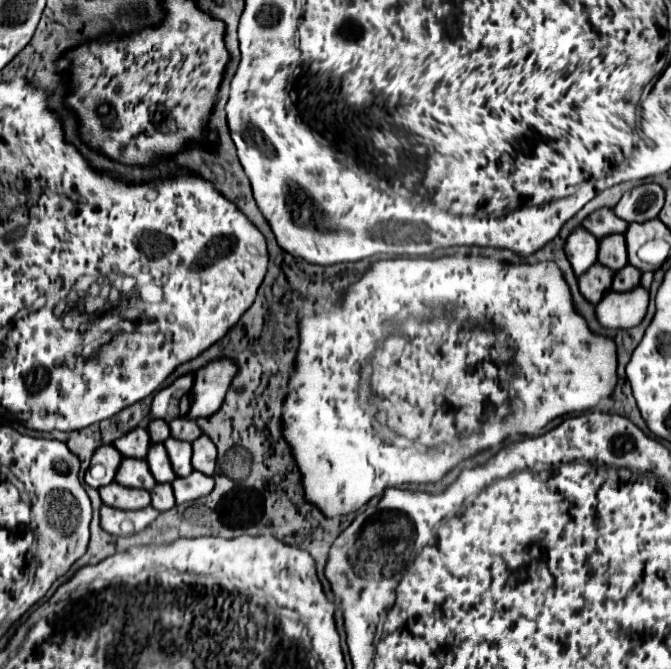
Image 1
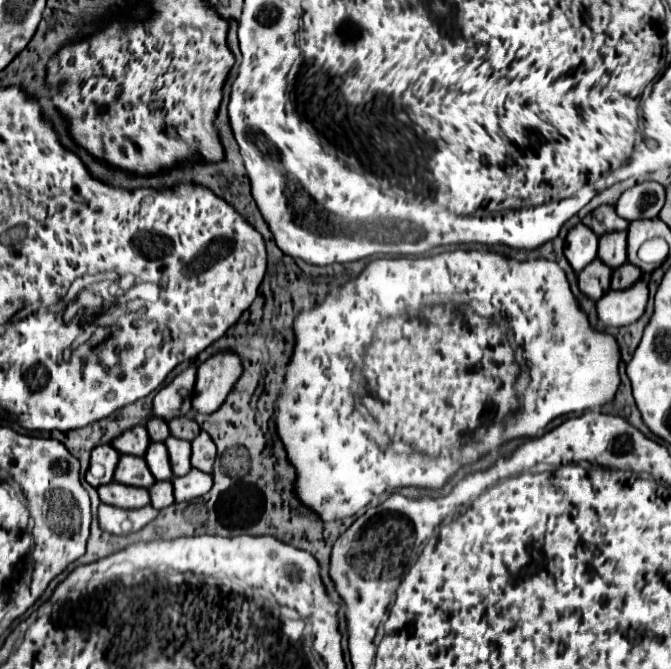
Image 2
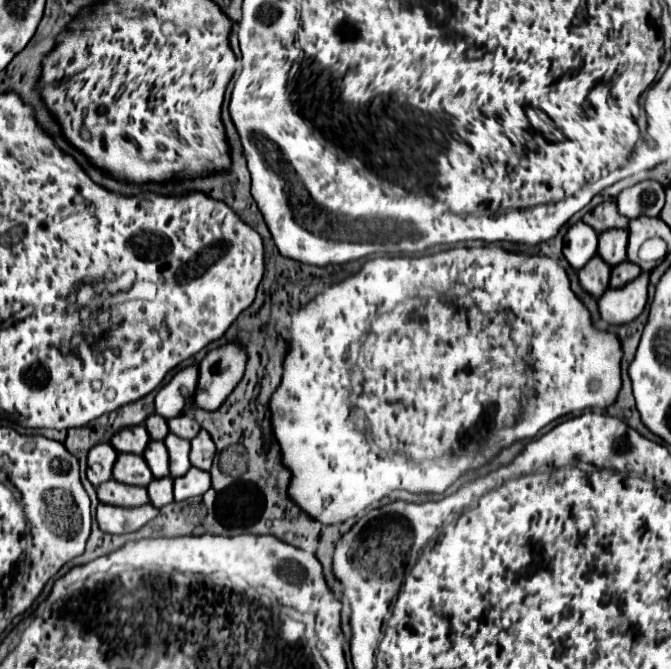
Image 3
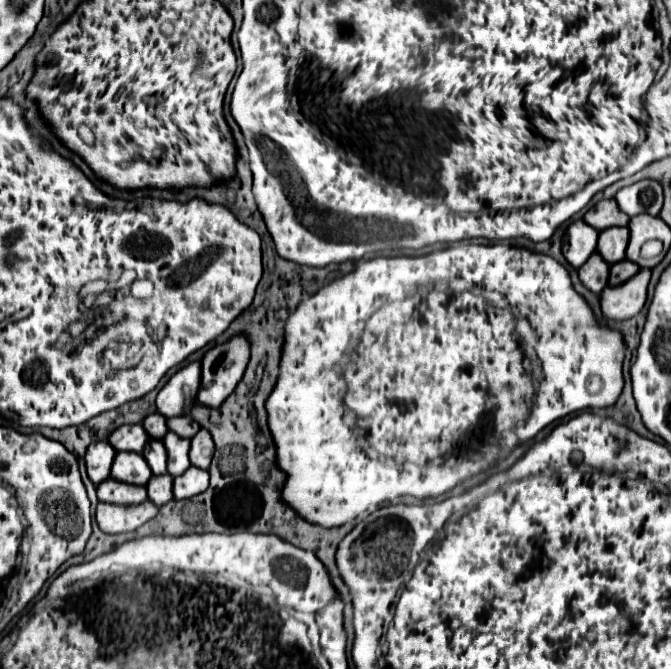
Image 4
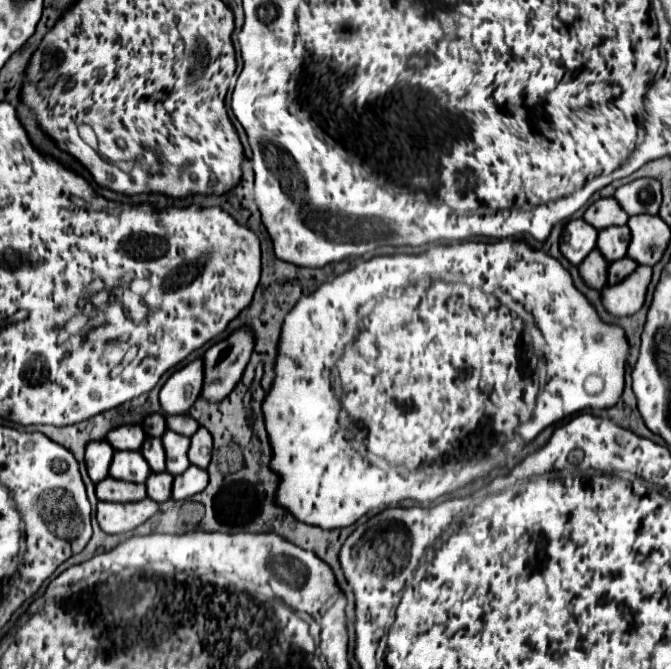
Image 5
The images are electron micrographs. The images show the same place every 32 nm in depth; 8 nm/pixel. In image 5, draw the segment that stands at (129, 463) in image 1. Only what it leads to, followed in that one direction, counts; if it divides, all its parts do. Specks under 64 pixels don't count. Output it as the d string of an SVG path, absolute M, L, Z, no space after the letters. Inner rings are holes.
M116 452L112 464L110 464L110 476L124 482L134 484L146 484L150 476L150 466L144 460L144 456L138 452Z

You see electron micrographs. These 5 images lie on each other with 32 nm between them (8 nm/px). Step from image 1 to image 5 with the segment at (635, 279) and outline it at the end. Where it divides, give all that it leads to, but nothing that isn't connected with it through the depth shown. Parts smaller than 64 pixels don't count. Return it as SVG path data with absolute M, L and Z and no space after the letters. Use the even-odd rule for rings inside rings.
M628 258L612 262L610 268L608 268L608 284L610 284L610 286L620 284L620 282L626 280L636 268L638 268L638 264L636 264L634 260L628 260Z

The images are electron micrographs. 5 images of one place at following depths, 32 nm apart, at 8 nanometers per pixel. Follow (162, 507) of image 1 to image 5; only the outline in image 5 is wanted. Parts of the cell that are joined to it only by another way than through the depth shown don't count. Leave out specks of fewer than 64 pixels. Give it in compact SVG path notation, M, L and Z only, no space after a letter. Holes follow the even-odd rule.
M152 472L152 476L148 476L148 484L146 484L148 498L156 500L158 504L162 504L164 500L170 500L172 498L172 480L174 480L174 476L168 472L162 472L162 474Z

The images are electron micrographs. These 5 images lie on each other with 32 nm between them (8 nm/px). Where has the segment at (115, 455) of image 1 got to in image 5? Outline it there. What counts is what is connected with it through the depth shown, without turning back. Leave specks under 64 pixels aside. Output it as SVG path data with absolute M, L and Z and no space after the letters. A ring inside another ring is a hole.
M96 440L96 442L88 444L86 468L88 468L88 476L92 478L94 484L98 484L100 480L104 480L108 476L112 456L114 456L114 448L106 440Z

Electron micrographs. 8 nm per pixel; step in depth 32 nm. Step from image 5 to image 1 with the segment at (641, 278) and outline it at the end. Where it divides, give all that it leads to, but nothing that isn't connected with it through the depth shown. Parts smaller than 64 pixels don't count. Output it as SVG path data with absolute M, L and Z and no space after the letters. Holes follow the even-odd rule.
M636 288L636 292L608 292L596 306L596 318L600 326L612 330L628 330L638 326L648 310L648 292Z

